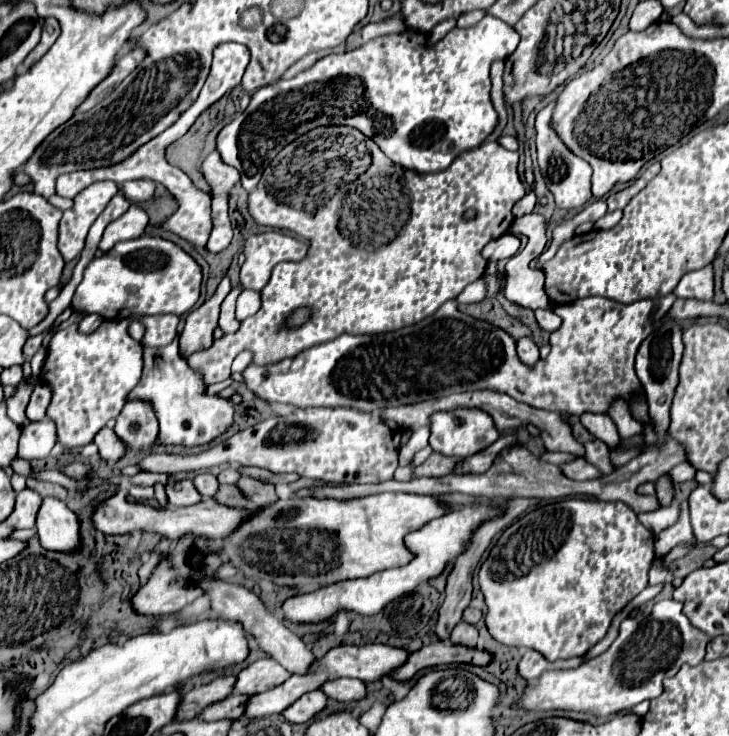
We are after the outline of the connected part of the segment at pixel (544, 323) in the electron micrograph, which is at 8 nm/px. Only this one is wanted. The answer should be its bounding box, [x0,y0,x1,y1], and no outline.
[535,310,561,332]

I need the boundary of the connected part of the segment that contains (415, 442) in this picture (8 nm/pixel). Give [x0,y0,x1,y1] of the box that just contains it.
[399,428,429,466]

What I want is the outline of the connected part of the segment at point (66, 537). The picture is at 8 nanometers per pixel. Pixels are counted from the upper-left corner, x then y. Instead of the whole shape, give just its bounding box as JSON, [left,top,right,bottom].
[37,498,79,552]

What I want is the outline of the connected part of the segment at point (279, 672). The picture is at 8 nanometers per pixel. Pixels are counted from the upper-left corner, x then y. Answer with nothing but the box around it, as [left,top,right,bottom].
[235,658,291,694]

